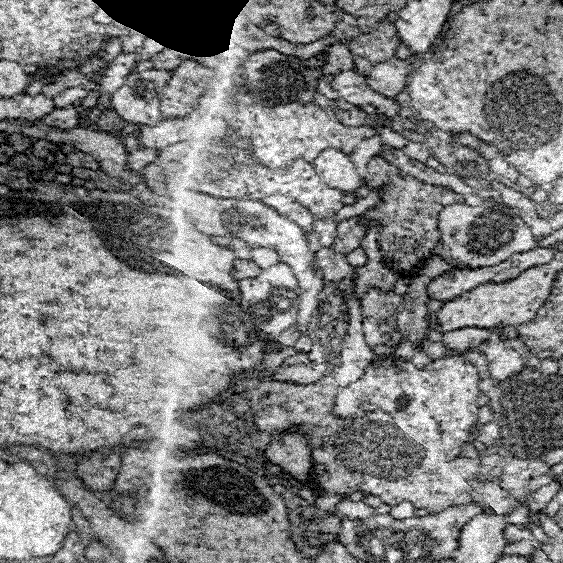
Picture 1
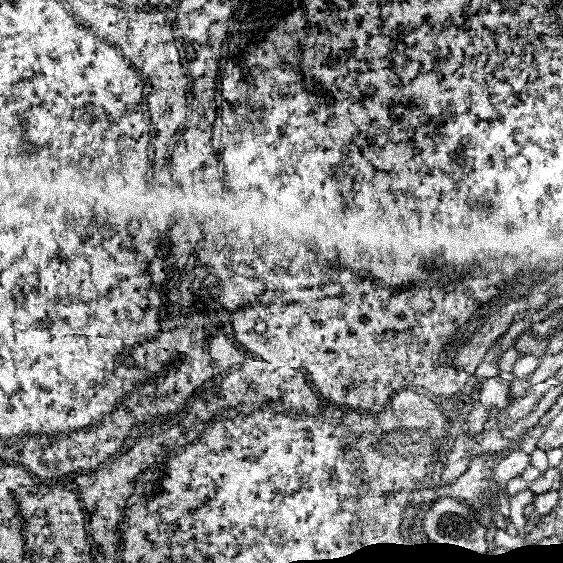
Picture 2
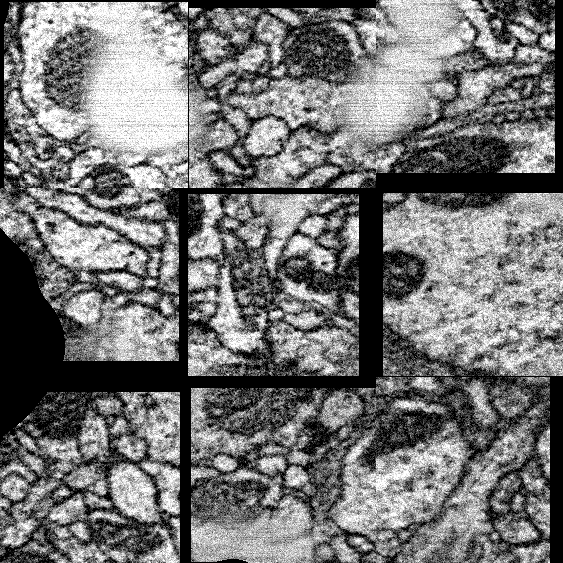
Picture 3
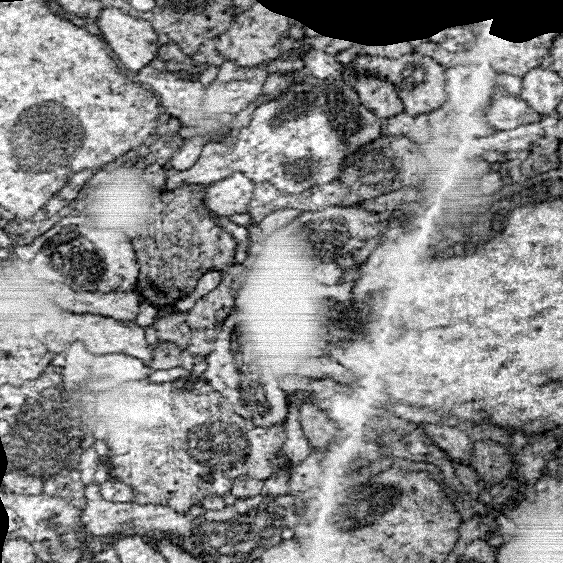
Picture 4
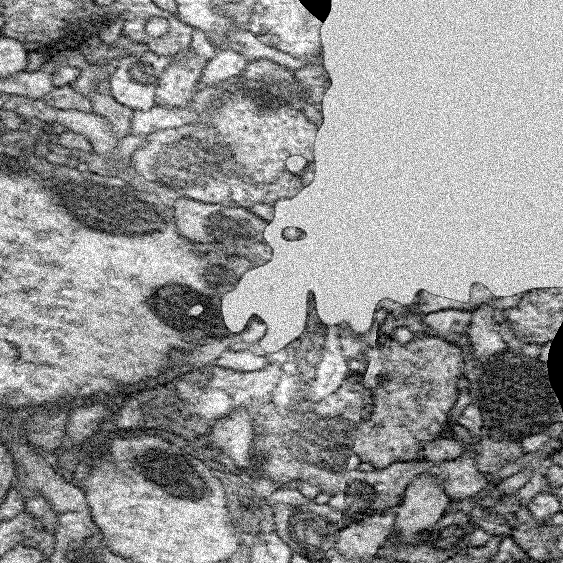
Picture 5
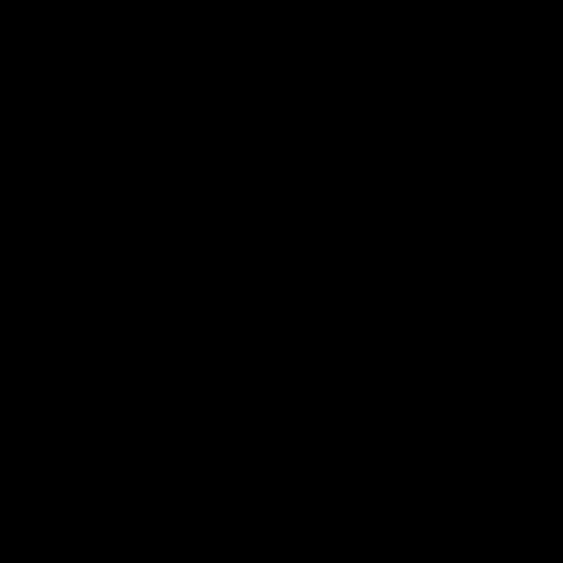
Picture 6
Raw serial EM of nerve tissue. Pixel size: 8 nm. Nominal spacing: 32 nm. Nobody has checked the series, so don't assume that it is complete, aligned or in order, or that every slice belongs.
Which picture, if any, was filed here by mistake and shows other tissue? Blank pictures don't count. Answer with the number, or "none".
2

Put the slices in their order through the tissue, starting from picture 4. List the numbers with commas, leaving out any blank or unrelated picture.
4, 5, 1, 3

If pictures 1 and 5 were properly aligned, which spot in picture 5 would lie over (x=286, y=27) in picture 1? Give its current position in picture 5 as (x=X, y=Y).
(x=281, y=37)

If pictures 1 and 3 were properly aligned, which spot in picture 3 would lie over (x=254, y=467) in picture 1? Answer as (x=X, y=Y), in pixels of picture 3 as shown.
(x=373, y=421)

